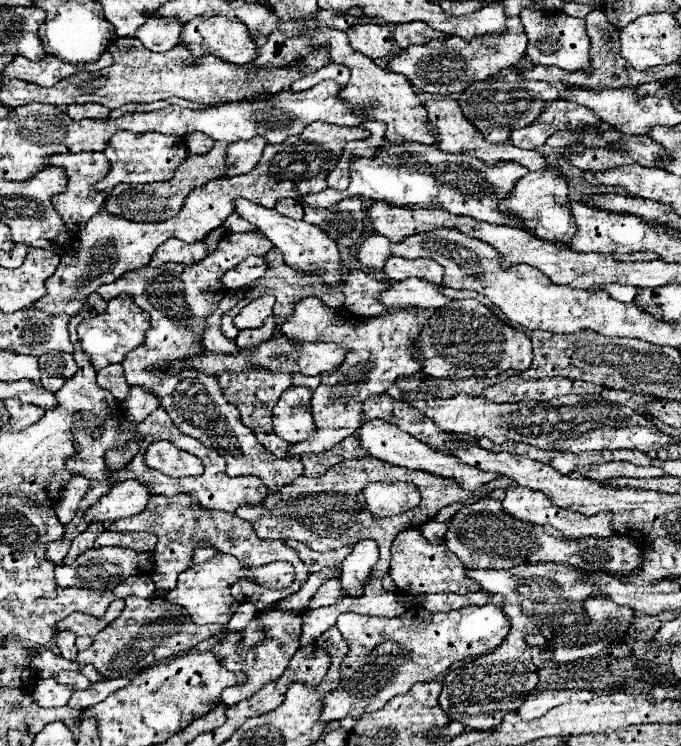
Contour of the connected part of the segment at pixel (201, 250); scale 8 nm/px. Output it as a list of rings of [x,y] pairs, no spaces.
[[[168,238],[166,242],[162,242],[156,252],[152,254],[152,260],[148,266],[158,268],[166,262],[180,262],[180,264],[194,264],[198,260],[202,260],[208,254],[208,246],[204,240],[196,240],[192,244],[184,242],[184,240],[176,240],[176,238]]]

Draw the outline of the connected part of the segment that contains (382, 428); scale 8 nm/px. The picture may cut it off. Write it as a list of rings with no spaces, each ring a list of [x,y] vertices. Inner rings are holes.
[[[368,420],[364,422],[356,434],[360,436],[360,444],[362,448],[374,456],[374,458],[380,458],[392,466],[402,466],[402,468],[412,468],[412,470],[426,470],[426,472],[432,472],[432,474],[438,474],[438,476],[450,476],[454,480],[458,480],[458,484],[462,484],[462,488],[470,490],[470,492],[476,492],[476,498],[484,496],[486,492],[482,490],[482,486],[490,480],[496,478],[496,474],[492,472],[484,472],[480,468],[474,468],[474,466],[468,466],[468,464],[462,464],[456,456],[452,454],[442,454],[438,450],[432,450],[430,446],[414,440],[410,434],[402,432],[400,428],[396,428],[394,424],[390,422],[384,422],[384,420]]]

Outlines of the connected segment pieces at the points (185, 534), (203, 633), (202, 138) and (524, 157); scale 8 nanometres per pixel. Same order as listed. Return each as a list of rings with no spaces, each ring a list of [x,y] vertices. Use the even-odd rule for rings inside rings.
[[[154,494],[148,500],[148,506],[138,514],[138,516],[130,516],[130,518],[122,518],[110,524],[108,528],[110,532],[152,532],[158,536],[158,547],[154,551],[155,569],[152,574],[152,580],[156,584],[156,590],[172,590],[176,584],[176,578],[180,572],[184,572],[188,568],[188,560],[190,560],[190,552],[194,550],[194,546],[198,544],[212,544],[214,548],[218,548],[224,554],[232,554],[236,556],[246,568],[260,568],[266,566],[270,562],[276,560],[284,560],[290,562],[296,568],[296,578],[290,586],[286,588],[266,588],[256,584],[250,578],[240,578],[234,586],[232,586],[232,596],[242,604],[242,602],[252,602],[258,610],[268,608],[272,602],[278,602],[290,594],[294,594],[300,584],[304,584],[308,570],[304,566],[304,562],[298,558],[298,554],[288,548],[282,540],[262,540],[254,534],[254,528],[250,522],[228,514],[228,512],[220,512],[220,510],[202,510],[198,508],[198,500],[194,500],[194,496],[186,496],[186,494],[176,494],[176,496],[160,496]]]
[[[128,596],[124,602],[126,602],[126,606],[120,612],[120,616],[94,636],[92,646],[88,650],[80,652],[76,662],[64,660],[62,656],[56,656],[48,648],[38,648],[34,652],[34,656],[30,656],[30,668],[40,678],[52,678],[58,670],[80,670],[80,664],[82,666],[94,664],[94,668],[106,678],[132,676],[138,670],[150,666],[152,662],[168,658],[180,650],[190,650],[198,642],[224,630],[220,624],[210,624],[210,626],[194,624],[182,606],[170,604],[168,600],[158,598],[158,596],[154,596],[154,598]]]
[[[192,132],[186,136],[186,146],[192,154],[206,154],[214,146],[214,140],[202,132]]]
[[[452,98],[428,100],[428,102],[424,102],[424,108],[428,112],[428,124],[436,132],[436,144],[444,152],[464,152],[464,150],[470,150],[470,152],[474,152],[474,156],[478,156],[480,160],[486,160],[488,164],[494,164],[494,162],[500,162],[500,160],[504,160],[504,162],[518,162],[518,164],[530,168],[532,172],[534,170],[542,170],[542,168],[548,166],[546,158],[538,150],[520,150],[520,148],[512,146],[510,142],[492,144],[492,142],[484,140],[482,132],[478,132],[478,128],[474,128],[474,124],[470,124],[470,120],[466,120],[466,116],[462,114],[460,104],[456,100],[452,100]]]

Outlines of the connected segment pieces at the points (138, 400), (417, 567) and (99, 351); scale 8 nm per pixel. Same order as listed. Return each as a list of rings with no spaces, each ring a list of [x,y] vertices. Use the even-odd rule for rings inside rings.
[[[142,386],[130,388],[130,396],[124,402],[124,412],[130,420],[144,420],[150,412],[154,412],[154,408],[158,408],[158,396],[154,396],[154,392]]]
[[[420,530],[400,532],[392,544],[390,572],[392,580],[402,594],[436,594],[436,592],[478,592],[480,584],[466,576],[464,564],[446,548],[444,542],[430,544]]]
[[[124,294],[112,298],[108,302],[106,312],[78,324],[78,336],[80,336],[82,350],[90,356],[90,362],[96,370],[108,364],[122,362],[130,350],[138,348],[144,342],[148,330],[150,330],[150,316],[142,308],[138,308],[130,296],[124,296]]]

